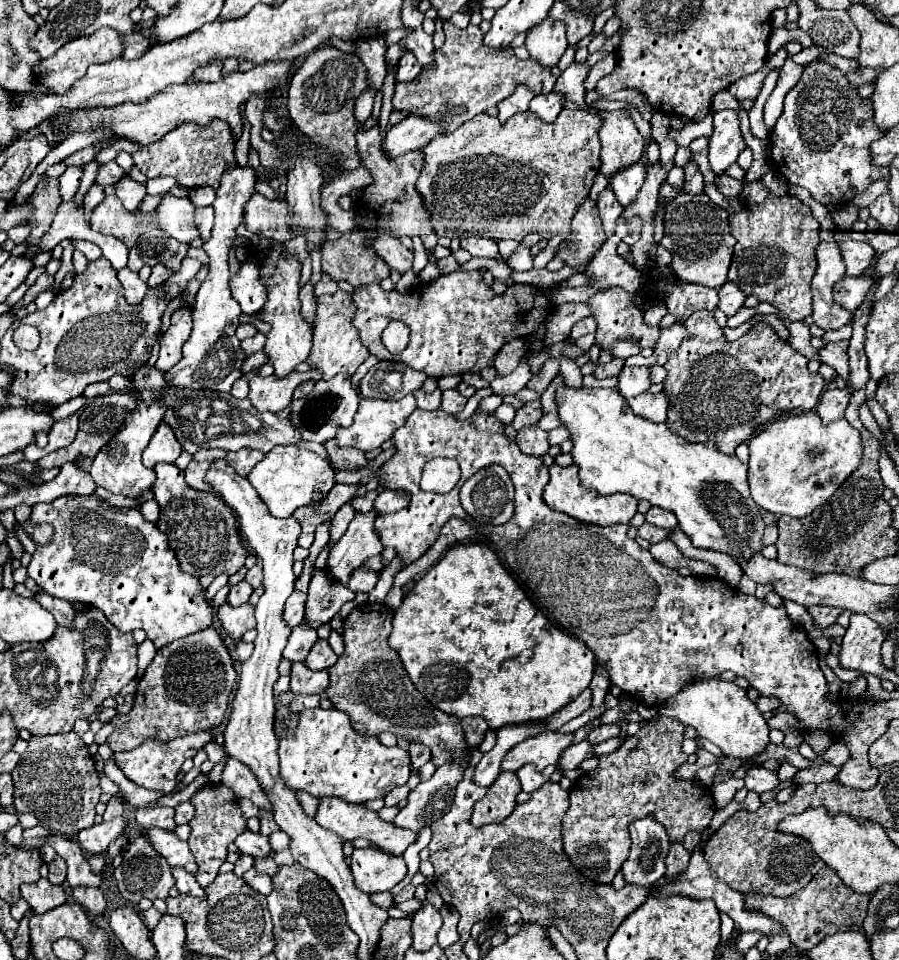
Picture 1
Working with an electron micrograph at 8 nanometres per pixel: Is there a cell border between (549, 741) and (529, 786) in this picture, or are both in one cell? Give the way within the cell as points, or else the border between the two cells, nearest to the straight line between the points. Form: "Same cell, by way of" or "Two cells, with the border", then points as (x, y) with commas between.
Two cells, with the border (516, 772), (529, 763), (536, 766), (539, 771), (543, 771), (548, 766), (558, 766)

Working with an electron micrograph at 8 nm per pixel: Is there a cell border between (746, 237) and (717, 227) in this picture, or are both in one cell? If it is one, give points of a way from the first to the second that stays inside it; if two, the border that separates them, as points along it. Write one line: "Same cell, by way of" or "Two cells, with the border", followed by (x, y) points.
Two cells, with the border (728, 280), (729, 267), (731, 266), (734, 248), (736, 245), (736, 239), (731, 235), (729, 229), (728, 218), (730, 215)

